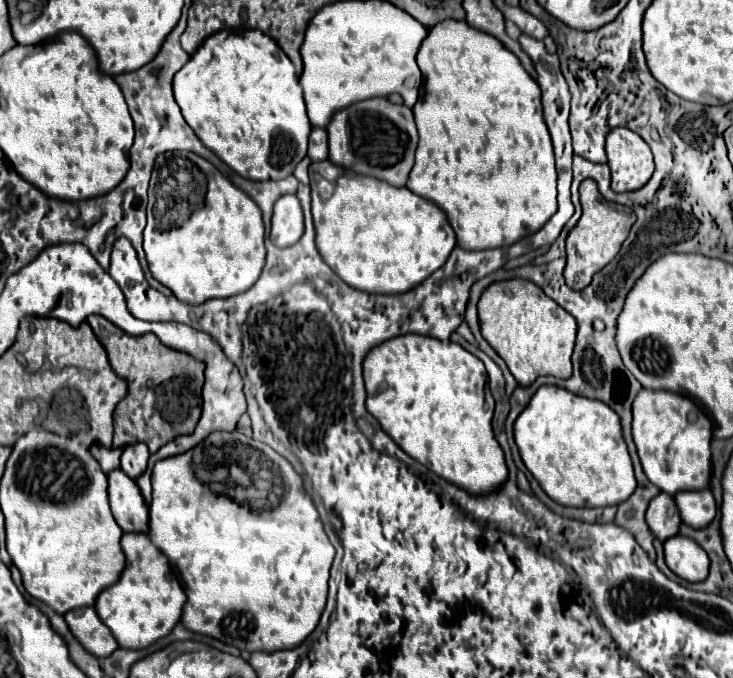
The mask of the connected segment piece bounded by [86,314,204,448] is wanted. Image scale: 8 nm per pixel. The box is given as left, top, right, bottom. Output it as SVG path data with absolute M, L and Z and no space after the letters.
M96 314L88 316L86 322L92 326L96 338L106 348L112 370L128 382L128 396L124 396L124 400L114 410L114 448L124 448L128 444L138 444L138 442L144 442L148 446L150 418L156 412L164 414L164 418L168 420L170 430L168 428L162 430L162 434L166 434L168 438L190 434L198 424L202 410L200 392L204 384L204 362L198 362L184 352L176 352L164 346L154 334L146 334L140 338L126 336L120 328L116 328L102 316Z

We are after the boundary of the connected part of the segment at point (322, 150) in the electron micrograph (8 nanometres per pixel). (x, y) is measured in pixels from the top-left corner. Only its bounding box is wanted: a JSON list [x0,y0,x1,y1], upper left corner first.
[308,128,328,162]

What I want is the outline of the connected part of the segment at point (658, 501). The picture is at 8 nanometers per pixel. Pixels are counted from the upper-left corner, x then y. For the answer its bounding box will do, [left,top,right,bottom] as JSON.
[646,492,682,542]

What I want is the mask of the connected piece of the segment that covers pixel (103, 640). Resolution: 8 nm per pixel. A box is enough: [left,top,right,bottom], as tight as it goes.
[64,608,118,658]

